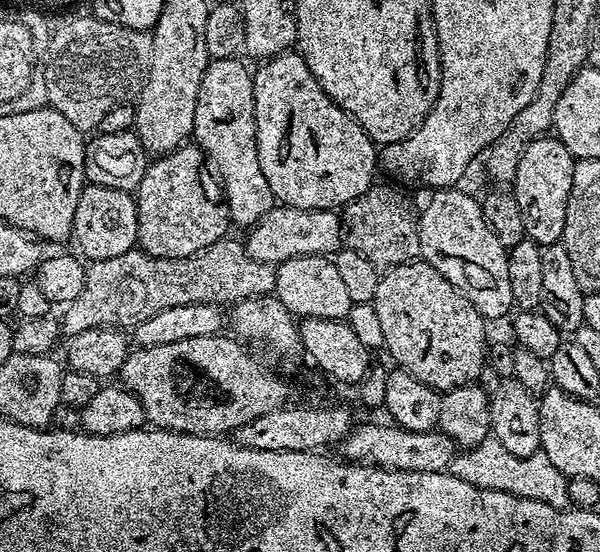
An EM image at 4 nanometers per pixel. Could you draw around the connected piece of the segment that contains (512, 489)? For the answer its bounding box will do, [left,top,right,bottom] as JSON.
[448,436,569,508]

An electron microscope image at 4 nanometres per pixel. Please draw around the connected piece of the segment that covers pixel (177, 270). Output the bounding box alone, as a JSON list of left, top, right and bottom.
[62,238,276,337]

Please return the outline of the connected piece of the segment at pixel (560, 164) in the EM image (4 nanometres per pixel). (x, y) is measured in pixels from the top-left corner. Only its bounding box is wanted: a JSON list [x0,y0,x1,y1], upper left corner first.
[510,134,576,245]

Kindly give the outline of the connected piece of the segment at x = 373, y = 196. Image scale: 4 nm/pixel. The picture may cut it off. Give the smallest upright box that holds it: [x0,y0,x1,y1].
[342,183,420,270]

